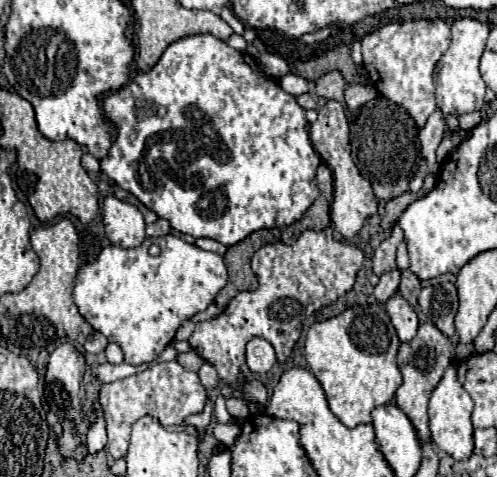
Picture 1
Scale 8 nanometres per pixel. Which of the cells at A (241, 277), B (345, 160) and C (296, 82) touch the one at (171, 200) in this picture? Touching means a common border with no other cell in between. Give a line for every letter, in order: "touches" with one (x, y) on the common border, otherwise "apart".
A: touches (242, 239)
B: touches (313, 146)
C: touches (284, 89)

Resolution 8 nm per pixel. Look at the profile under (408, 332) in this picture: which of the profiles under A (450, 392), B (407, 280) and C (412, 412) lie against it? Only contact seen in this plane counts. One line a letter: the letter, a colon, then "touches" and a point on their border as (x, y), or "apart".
A: apart
B: touches (407, 301)
C: touches (415, 334)

